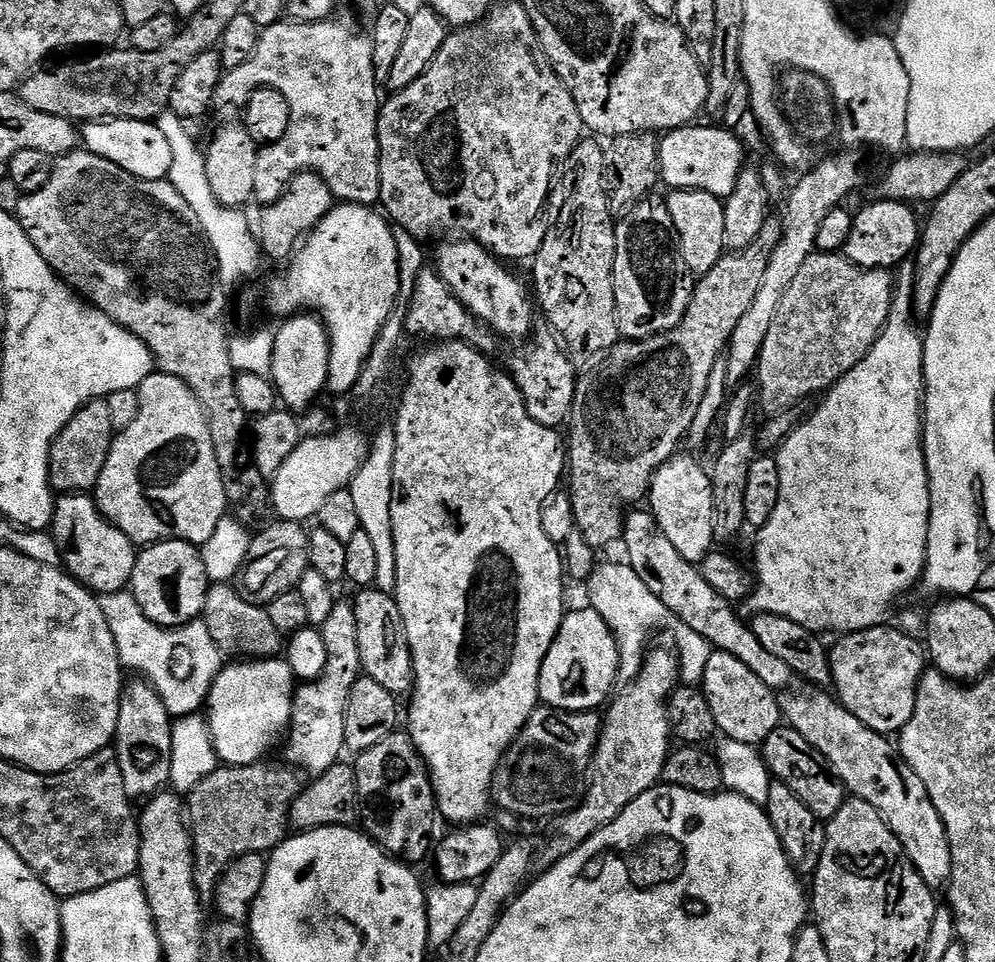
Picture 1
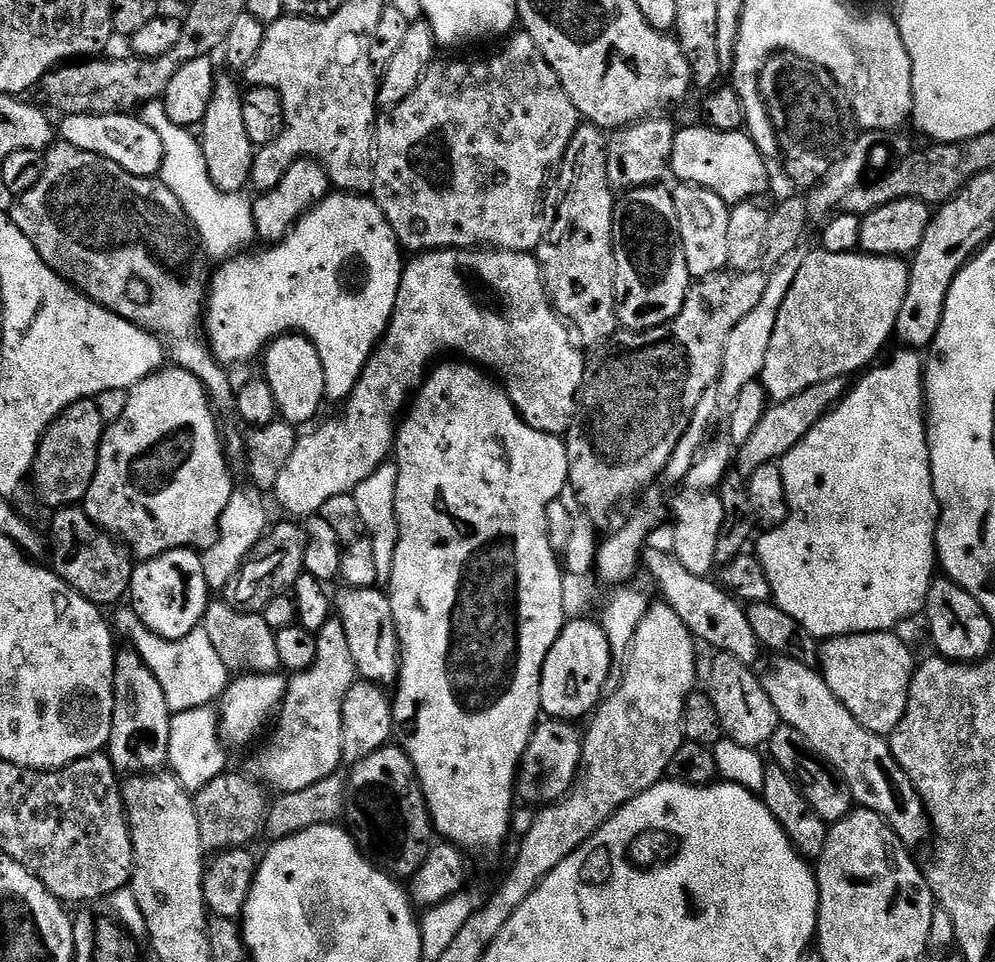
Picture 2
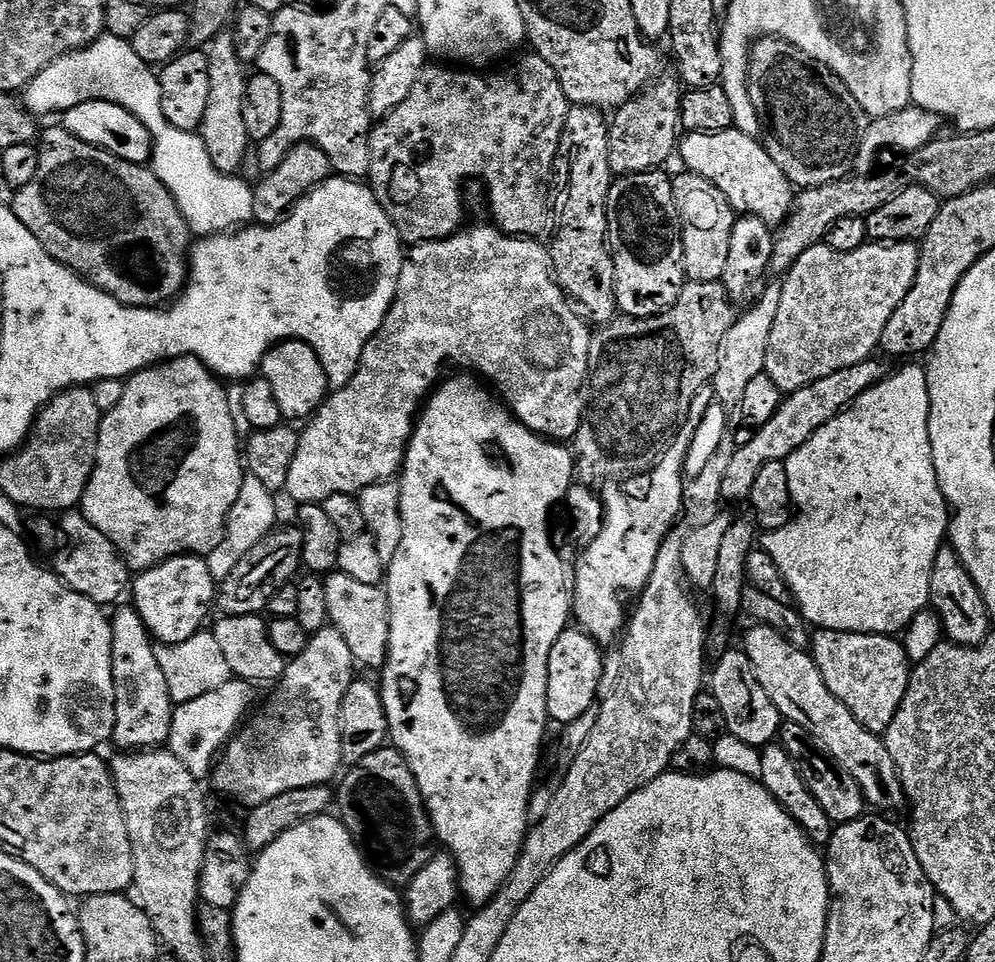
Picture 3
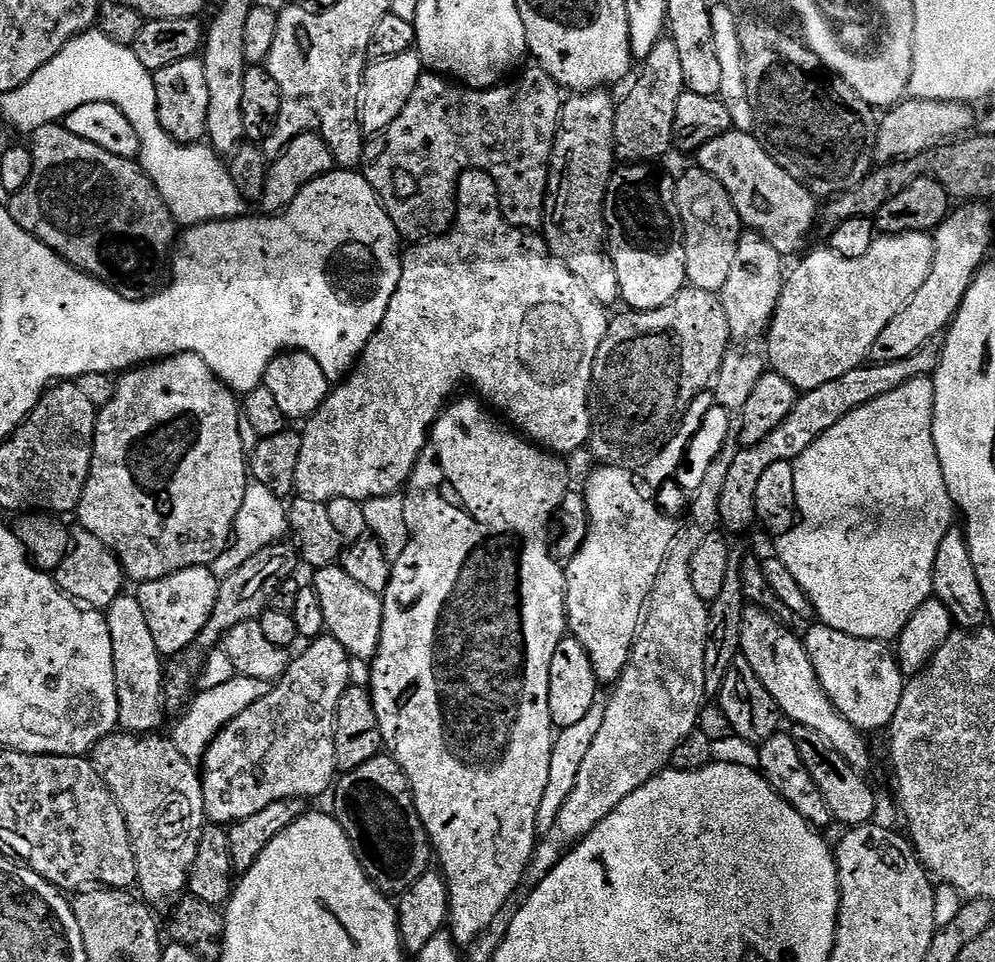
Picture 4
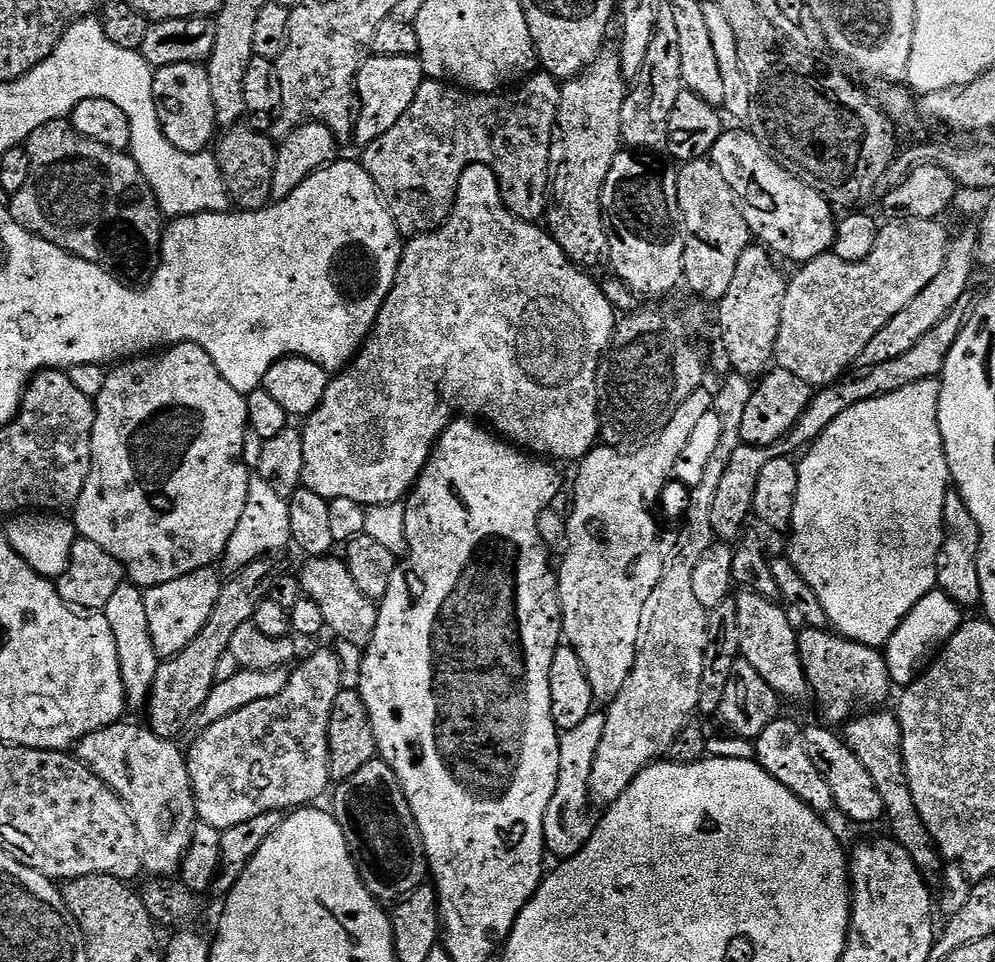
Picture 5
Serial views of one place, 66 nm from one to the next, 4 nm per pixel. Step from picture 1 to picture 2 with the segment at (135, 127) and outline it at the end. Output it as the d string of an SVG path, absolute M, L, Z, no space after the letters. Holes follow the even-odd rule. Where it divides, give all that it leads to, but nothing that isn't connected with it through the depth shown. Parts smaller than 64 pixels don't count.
M88 112L65 115L58 124L58 136L63 143L78 146L78 150L90 150L90 154L98 154L102 158L110 158L110 162L118 162L122 170L130 170L130 174L139 176L156 176L162 166L164 151L162 138L146 126L139 115L111 112L105 116L91 116Z

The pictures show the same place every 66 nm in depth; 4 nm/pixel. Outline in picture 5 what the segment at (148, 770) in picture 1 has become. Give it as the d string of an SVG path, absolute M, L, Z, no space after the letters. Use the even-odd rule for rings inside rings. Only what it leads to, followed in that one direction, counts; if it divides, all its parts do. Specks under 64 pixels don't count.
M131 582L118 586L110 602L106 602L102 614L106 622L110 622L110 631L114 634L114 646L118 646L118 670L122 670L124 703L129 709L147 709L148 696L154 686L154 674L158 674L162 657L154 650L154 638L150 638L150 621L146 618L143 591Z

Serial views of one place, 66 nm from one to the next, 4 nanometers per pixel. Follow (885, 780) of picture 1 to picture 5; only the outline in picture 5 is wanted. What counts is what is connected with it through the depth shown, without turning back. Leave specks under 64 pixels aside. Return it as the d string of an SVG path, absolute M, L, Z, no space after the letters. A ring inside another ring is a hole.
M740 590L735 593L734 599L738 610L741 657L750 662L750 666L754 666L754 670L758 670L762 678L766 678L777 696L785 701L800 700L804 695L807 697L810 689L806 674L802 670L796 641L798 628L797 625L792 625L793 617L777 601L767 600L762 594Z

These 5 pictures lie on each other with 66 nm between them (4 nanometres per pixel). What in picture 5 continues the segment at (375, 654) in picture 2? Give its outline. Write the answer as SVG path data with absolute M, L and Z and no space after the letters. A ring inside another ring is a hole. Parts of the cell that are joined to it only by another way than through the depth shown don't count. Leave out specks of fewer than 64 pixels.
M336 554L314 556L307 563L308 565L298 572L300 586L303 595L318 602L318 606L322 609L325 629L329 633L332 631L337 641L345 640L362 650L367 648L374 634L374 626L378 626L377 601L366 598L366 594L358 590L347 563L341 557L339 560Z

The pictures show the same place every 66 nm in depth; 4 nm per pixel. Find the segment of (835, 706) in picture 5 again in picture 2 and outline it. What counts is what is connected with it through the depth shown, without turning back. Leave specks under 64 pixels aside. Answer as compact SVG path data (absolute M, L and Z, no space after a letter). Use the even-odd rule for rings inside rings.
M859 632L849 636L834 636L819 645L818 668L826 686L844 703L846 710L873 734L891 737L906 714L910 682L918 667L908 644L891 632Z

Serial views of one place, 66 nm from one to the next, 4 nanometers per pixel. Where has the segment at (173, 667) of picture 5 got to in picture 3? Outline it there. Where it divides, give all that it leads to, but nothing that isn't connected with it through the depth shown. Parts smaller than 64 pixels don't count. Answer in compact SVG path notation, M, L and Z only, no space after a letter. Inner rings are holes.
M277 527L271 531L264 540L256 546L244 558L238 562L238 566L230 571L230 576L219 585L218 608L226 616L259 616L265 611L278 590L282 590L288 584L297 579L296 571L301 571L304 558L304 536L299 527Z

